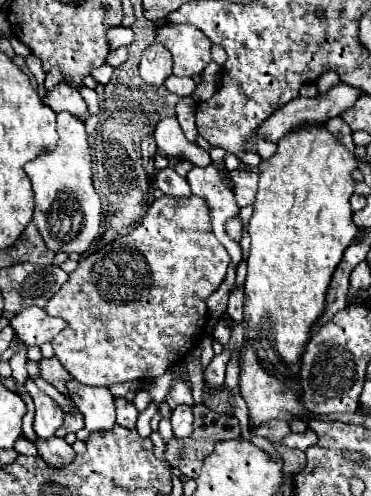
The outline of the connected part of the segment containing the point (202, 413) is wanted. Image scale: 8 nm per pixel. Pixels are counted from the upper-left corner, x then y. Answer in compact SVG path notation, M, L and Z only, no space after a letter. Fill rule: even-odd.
M203 403L193 405L193 435L187 439L171 439L167 443L167 461L187 477L197 477L203 459L213 451L215 443L241 437L239 421L223 417L207 409Z

